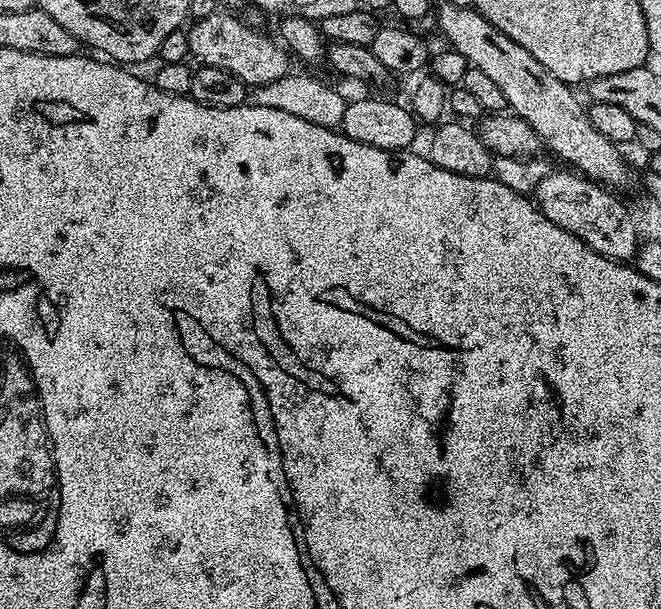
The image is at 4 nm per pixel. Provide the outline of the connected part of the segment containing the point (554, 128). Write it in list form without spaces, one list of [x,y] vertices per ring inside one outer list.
[[[444,2],[440,8],[440,32],[448,39],[447,47],[451,51],[462,54],[469,66],[483,70],[501,88],[508,108],[523,118],[534,130],[534,134],[538,134],[541,145],[545,149],[549,148],[558,159],[565,160],[569,169],[612,190],[621,190],[620,188],[631,182],[632,172],[620,157],[621,149],[602,138],[602,134],[598,134],[598,130],[590,126],[587,107],[583,103],[580,105],[579,98],[572,93],[575,91],[558,78],[554,78],[554,74],[550,74],[550,70],[546,70],[546,66],[542,66],[542,62],[538,62],[538,58],[534,58],[530,50],[525,50],[523,46],[518,46],[518,42],[514,42],[514,38],[502,34],[502,30],[495,28],[475,7],[459,8],[451,2]]]

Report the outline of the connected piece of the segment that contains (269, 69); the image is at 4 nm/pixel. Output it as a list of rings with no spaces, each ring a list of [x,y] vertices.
[[[217,10],[210,18],[195,21],[187,29],[190,42],[190,56],[200,66],[218,66],[234,74],[245,86],[276,84],[289,75],[288,60],[290,53],[279,39],[266,36],[266,32],[245,24],[239,15],[231,16],[228,12]]]

